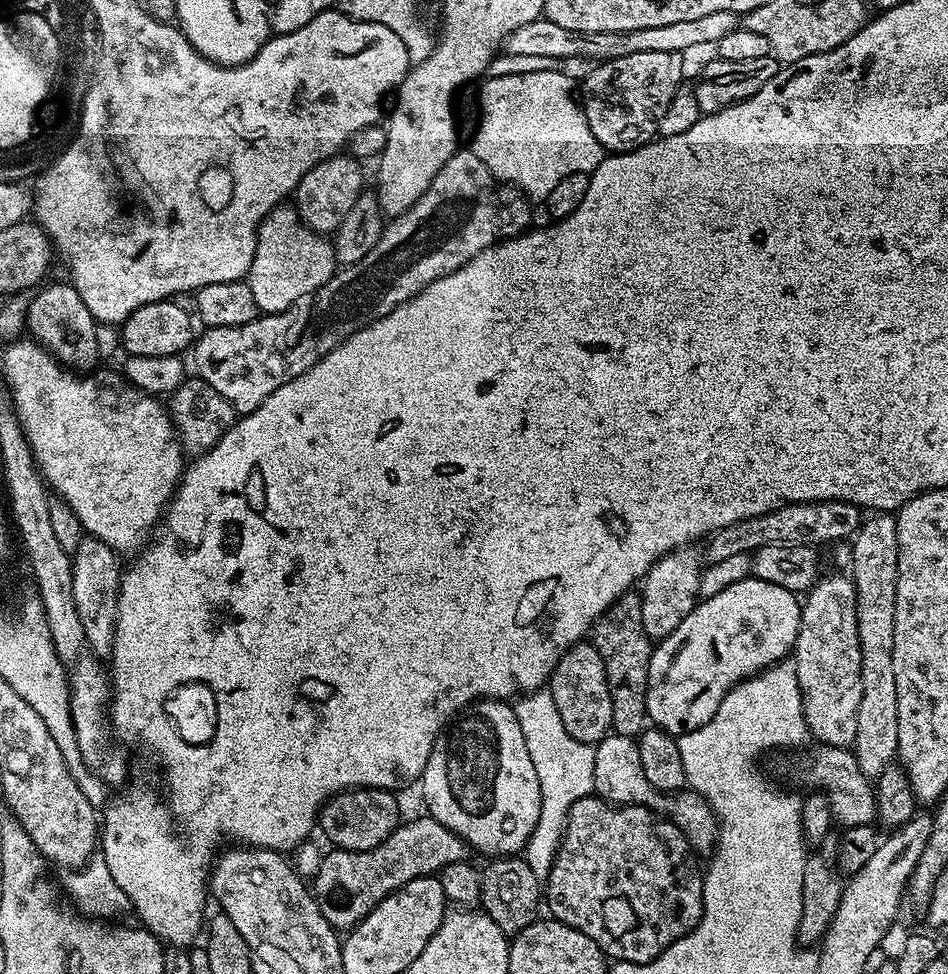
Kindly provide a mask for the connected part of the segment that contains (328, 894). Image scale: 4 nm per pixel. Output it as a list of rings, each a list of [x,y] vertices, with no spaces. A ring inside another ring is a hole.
[[[421,814],[417,820],[405,819],[381,845],[372,850],[348,852],[336,848],[325,851],[320,865],[310,880],[310,891],[318,906],[337,930],[351,930],[392,892],[397,892],[406,882],[439,873],[447,864],[467,861],[470,849],[463,838],[454,835],[434,817]],[[344,928],[344,929],[343,929]]]

